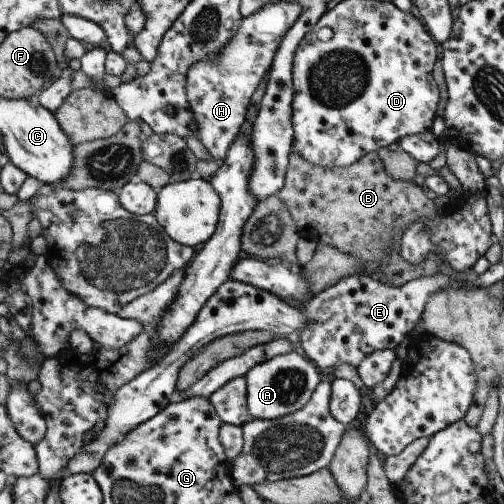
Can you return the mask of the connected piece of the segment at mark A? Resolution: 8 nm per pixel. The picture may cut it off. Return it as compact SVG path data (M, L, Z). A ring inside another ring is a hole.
M297 353L279 355L256 364L245 375L247 383L247 410L251 418L272 420L293 414L303 408L319 386L322 378L318 368Z

